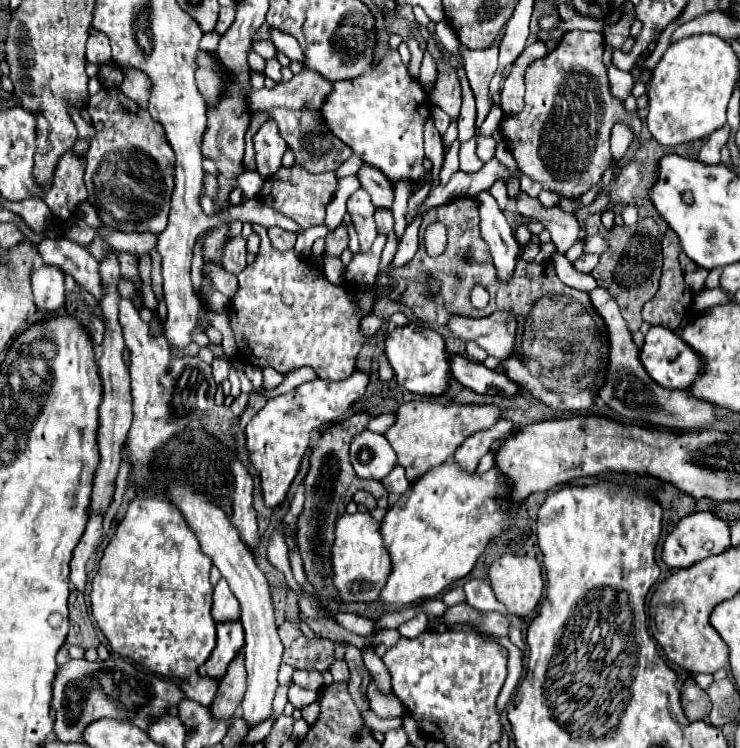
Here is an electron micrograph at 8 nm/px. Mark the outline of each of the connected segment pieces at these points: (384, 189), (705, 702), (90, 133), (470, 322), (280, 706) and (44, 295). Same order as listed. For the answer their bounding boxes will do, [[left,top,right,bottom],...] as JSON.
[[356,164,394,208],[680,678,710,720],[70,108,94,142],[448,310,518,361],[272,686,288,720],[32,266,64,314]]

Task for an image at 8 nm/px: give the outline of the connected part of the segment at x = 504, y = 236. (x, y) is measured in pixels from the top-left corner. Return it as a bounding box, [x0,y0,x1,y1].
[476,192,520,282]

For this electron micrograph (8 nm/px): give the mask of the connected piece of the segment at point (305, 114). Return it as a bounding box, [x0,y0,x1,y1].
[250,108,352,174]

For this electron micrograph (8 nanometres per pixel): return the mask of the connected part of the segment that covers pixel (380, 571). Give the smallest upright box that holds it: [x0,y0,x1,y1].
[332,512,392,602]

